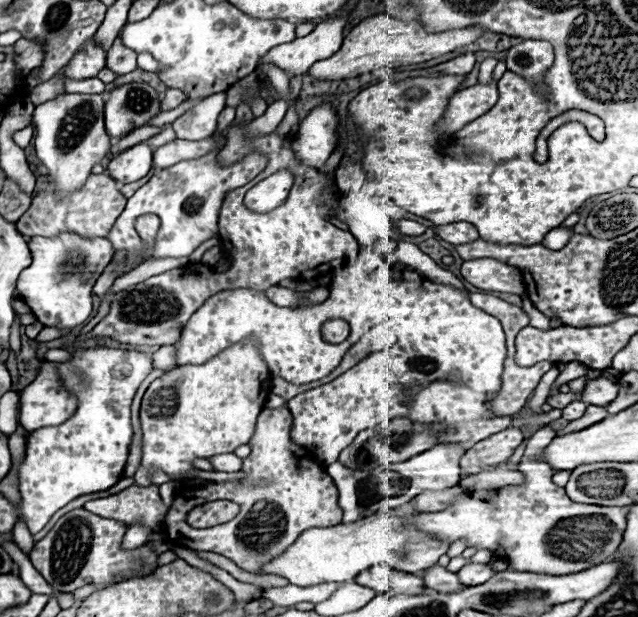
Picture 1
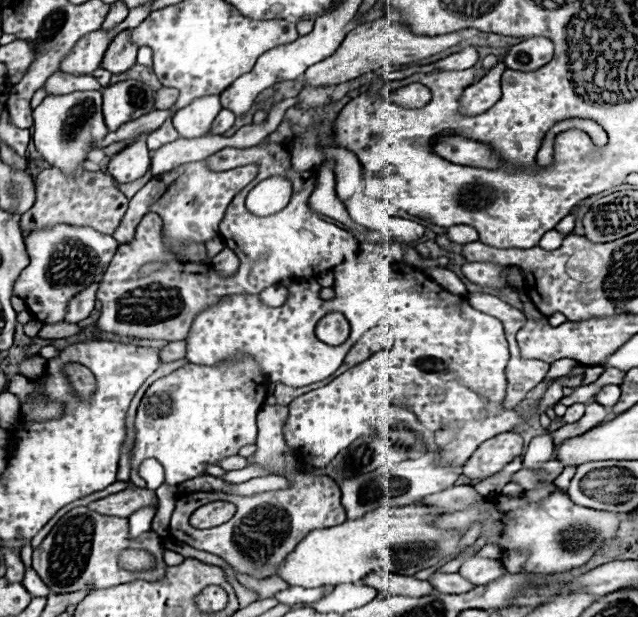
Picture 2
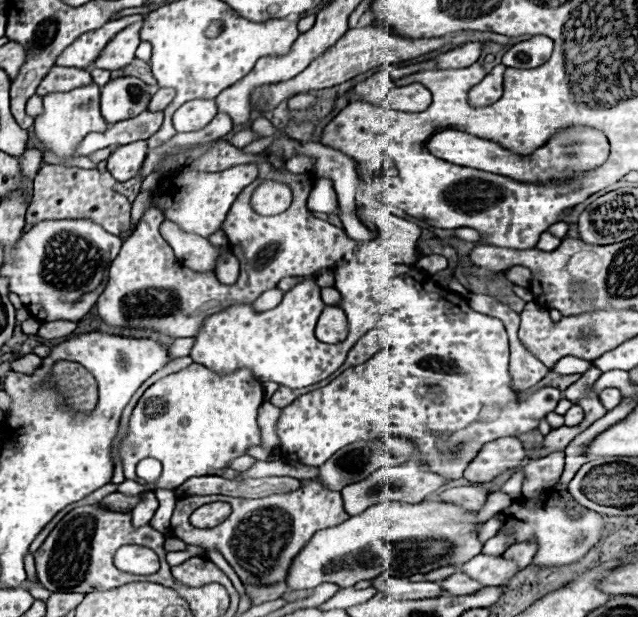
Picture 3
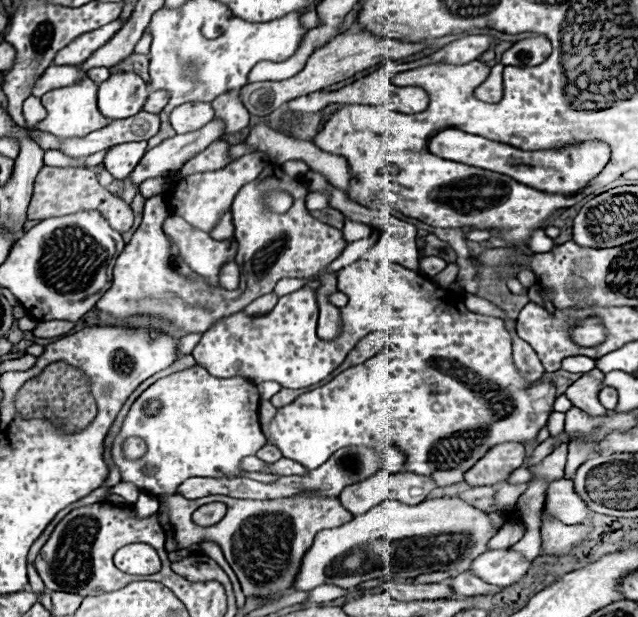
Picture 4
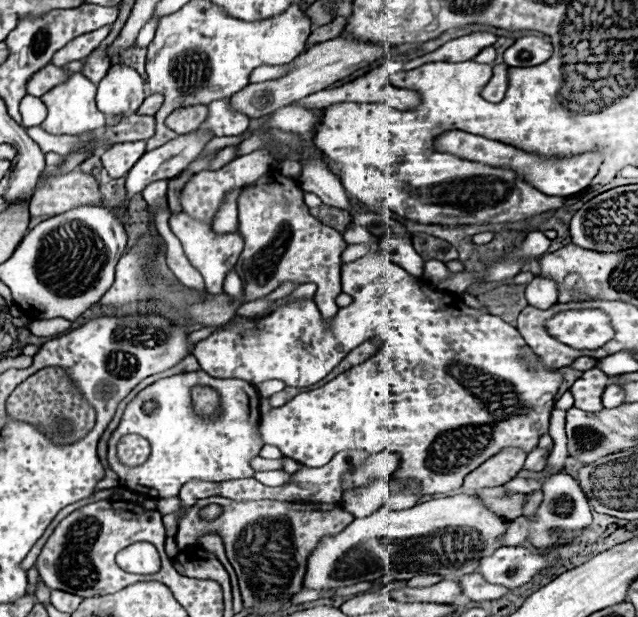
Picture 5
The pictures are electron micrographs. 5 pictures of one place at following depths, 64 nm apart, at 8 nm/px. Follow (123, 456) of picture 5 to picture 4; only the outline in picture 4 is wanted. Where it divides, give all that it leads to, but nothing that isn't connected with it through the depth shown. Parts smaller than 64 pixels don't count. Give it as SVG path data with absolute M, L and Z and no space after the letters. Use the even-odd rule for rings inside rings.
M128 438L124 442L124 456L128 458L140 458L144 454L144 442L138 438Z

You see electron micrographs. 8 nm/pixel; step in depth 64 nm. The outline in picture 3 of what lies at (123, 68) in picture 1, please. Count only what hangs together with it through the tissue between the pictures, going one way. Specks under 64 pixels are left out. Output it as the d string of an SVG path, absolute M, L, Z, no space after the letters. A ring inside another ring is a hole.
M132 24L124 28L124 32L118 32L110 44L104 48L104 52L94 62L94 68L117 70L128 66L134 60L134 52L140 44L140 24Z

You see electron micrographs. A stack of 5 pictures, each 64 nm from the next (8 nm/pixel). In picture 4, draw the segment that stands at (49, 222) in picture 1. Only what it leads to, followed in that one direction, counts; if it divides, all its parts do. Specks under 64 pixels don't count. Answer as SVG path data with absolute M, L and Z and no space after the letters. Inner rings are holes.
M44 166L34 184L34 194L32 202L28 208L28 220L46 220L54 216L68 216L80 210L98 210L110 228L116 232L126 232L132 228L134 222L134 212L130 204L126 204L122 198L110 194L104 186L98 184L98 176L90 168L54 168L54 166Z

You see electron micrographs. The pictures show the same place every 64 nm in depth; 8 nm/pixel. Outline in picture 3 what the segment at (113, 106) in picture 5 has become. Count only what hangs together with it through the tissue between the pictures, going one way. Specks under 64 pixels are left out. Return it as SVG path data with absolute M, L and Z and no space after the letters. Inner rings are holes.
M116 78L110 80L102 88L102 116L108 124L116 124L120 120L128 120L138 116L140 112L148 110L150 104L150 90L148 86L134 78Z

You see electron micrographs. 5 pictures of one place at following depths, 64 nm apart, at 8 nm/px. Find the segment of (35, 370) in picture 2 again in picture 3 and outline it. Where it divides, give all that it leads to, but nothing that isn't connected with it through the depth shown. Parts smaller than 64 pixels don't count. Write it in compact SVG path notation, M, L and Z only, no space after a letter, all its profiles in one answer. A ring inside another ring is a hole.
M26 354L26 356L22 356L20 360L10 362L12 370L14 370L14 372L22 372L22 374L32 374L40 364L42 364L42 358L36 356L36 354Z

